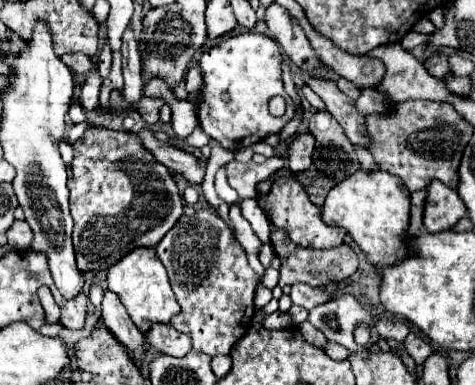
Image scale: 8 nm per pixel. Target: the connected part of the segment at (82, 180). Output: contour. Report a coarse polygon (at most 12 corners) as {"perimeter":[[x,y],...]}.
{"perimeter":[[135,133],[73,143],[77,267],[155,247],[183,215]]}

